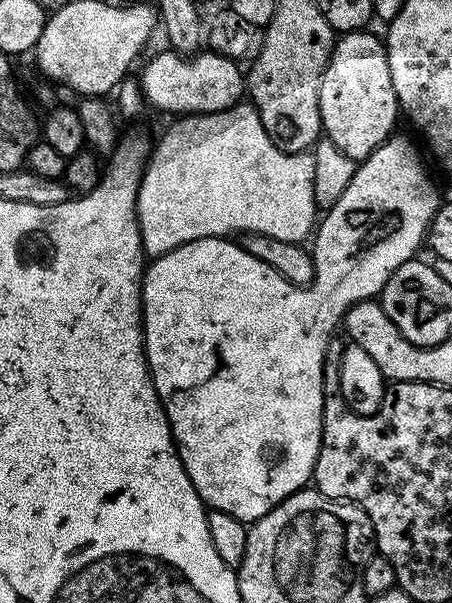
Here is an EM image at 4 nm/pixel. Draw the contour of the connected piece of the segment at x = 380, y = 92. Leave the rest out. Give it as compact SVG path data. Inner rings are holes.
M364 30L344 32L335 39L332 55L320 85L320 124L323 133L353 160L369 158L385 140L393 137L396 114L401 113L390 80L386 46Z

